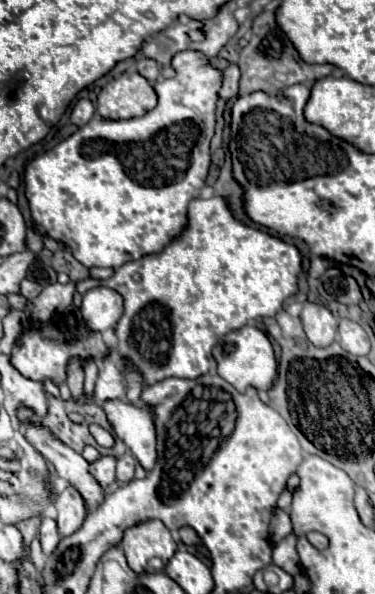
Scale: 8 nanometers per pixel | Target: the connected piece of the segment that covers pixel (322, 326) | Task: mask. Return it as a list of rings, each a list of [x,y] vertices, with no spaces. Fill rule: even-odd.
[[[306,302],[300,314],[300,320],[304,324],[304,332],[308,340],[314,346],[330,346],[334,342],[338,320],[332,316],[332,312],[326,306]]]

